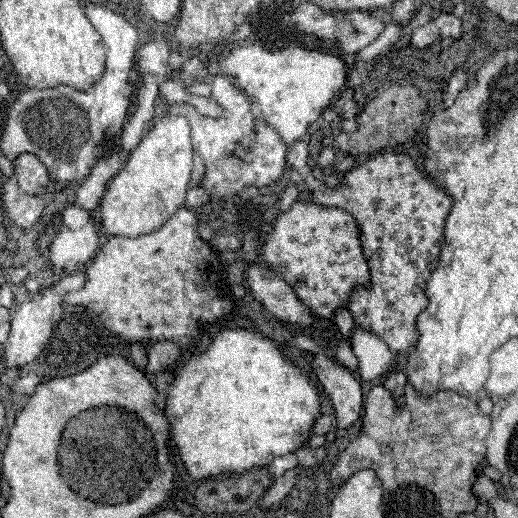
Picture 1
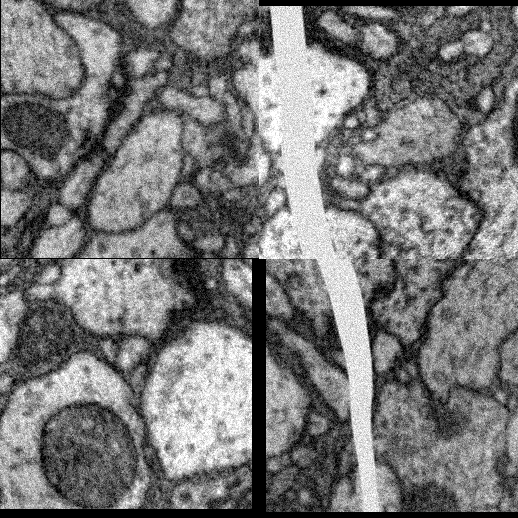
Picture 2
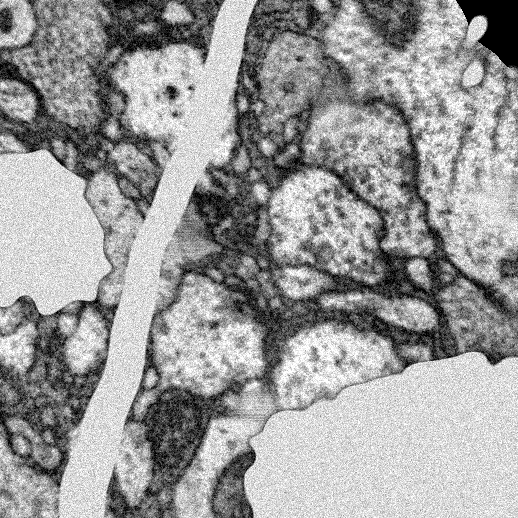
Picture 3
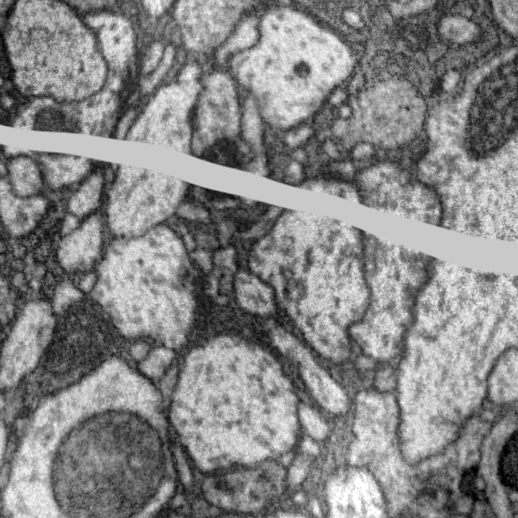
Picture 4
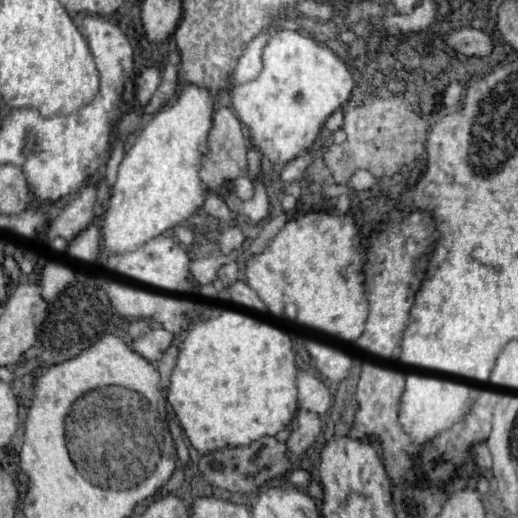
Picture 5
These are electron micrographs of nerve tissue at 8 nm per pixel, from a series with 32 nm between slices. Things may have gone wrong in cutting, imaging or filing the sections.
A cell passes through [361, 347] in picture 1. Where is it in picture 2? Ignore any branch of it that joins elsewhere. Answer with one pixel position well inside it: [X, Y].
[388, 352]

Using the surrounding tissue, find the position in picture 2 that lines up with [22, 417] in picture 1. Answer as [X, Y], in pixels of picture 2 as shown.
[4, 417]

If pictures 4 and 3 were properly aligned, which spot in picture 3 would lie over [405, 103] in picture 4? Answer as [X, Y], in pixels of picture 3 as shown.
[296, 53]

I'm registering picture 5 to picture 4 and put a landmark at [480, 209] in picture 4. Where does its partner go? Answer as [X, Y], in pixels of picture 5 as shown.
[482, 226]

